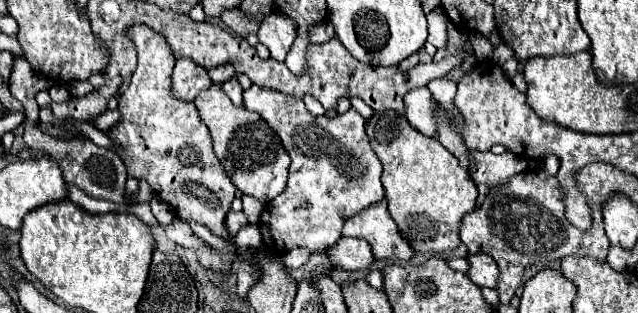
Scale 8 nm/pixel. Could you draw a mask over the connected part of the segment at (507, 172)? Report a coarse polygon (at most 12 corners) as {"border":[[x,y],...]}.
{"border":[[471,151],[469,173],[479,187],[477,205],[489,187],[527,169],[527,159]]}

